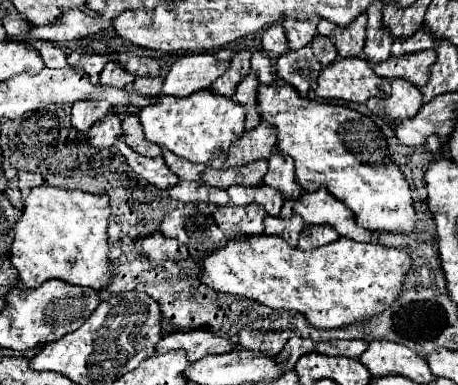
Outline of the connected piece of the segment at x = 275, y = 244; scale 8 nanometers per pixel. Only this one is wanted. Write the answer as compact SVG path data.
M263 234L263 236L229 240L227 248L215 250L213 254L205 256L201 280L215 292L249 298L273 310L281 308L287 312L299 312L307 318L307 322L313 328L333 330L333 328L343 328L343 326L367 320L371 316L379 316L385 312L387 306L395 304L403 288L405 274L409 272L411 264L413 260L407 256L405 250L395 250L395 248L387 248L381 244L367 244L367 242L355 242L349 238L339 238L337 242L327 244L323 248L301 252L297 248L291 248L279 236Z

